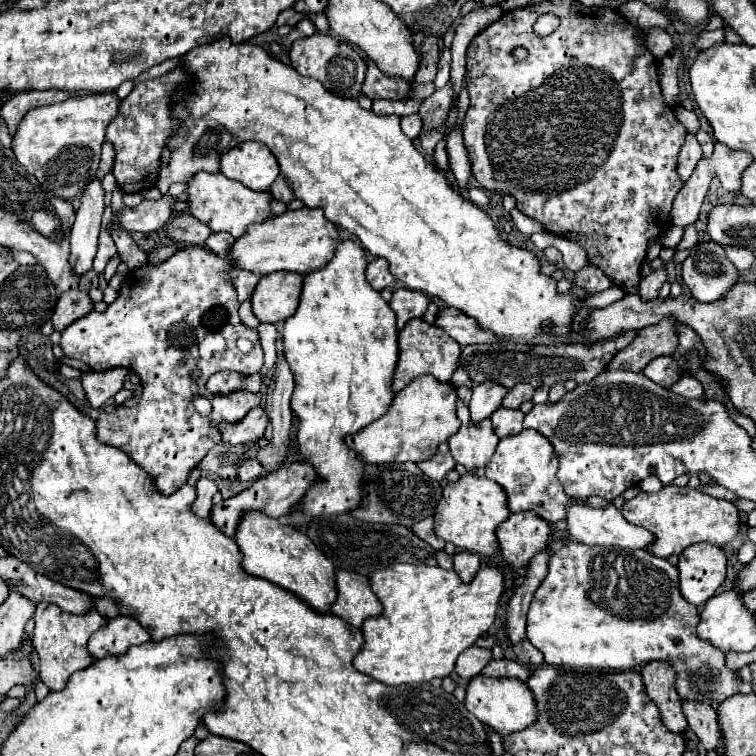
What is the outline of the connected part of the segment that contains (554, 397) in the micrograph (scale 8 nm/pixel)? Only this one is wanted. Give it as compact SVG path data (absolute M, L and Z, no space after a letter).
M570 380L566 384L554 384L554 388L550 388L550 402L558 402L566 392L570 392L574 388L576 388L574 380Z

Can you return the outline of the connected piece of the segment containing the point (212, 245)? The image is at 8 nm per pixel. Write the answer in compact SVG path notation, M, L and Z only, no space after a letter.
M218 232L218 234L210 234L210 238L206 240L206 248L210 248L214 254L218 254L220 258L224 258L224 260L230 260L232 264L234 264L234 260L232 260L232 256L230 256L230 246L234 244L234 238L230 236L230 234L226 234L226 232Z

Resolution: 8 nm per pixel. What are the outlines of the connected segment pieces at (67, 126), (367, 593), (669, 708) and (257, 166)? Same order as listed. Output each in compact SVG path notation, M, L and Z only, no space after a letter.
M92 94L28 110L12 138L14 156L50 194L72 200L84 192L90 180L94 180L102 142L106 140L106 128L118 114L118 108L120 98L116 94Z
M336 570L338 598L332 604L332 614L340 616L354 628L362 628L364 620L382 614L382 604L370 588L368 576L350 570Z
M650 662L642 668L642 680L650 700L658 706L664 726L670 732L682 734L688 728L688 720L682 712L682 700L674 686L674 670L668 662Z
M242 142L228 150L220 160L220 168L224 176L238 180L252 190L268 190L280 174L276 156L266 144L258 142Z

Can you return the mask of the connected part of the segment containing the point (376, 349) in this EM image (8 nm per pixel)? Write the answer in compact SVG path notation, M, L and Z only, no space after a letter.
M352 240L338 244L334 258L326 268L310 272L304 278L304 288L300 296L300 306L294 316L284 322L282 344L284 356L294 374L294 394L292 394L292 414L298 418L296 430L296 454L300 462L314 466L318 478L312 482L308 492L290 512L288 526L296 530L306 528L306 520L318 520L322 516L348 514L362 502L362 464L364 460L356 456L344 442L348 434L356 434L358 428L366 428L382 414L388 412L394 390L392 376L398 362L398 330L396 316L392 308L382 300L366 280L366 256L364 250Z

